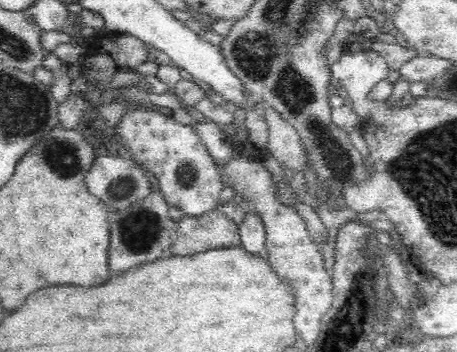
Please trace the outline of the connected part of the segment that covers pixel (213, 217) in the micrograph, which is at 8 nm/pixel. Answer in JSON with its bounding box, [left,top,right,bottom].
[171,209,241,256]

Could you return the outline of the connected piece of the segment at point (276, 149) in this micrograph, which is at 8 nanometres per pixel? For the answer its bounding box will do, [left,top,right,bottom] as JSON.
[258,101,307,172]

